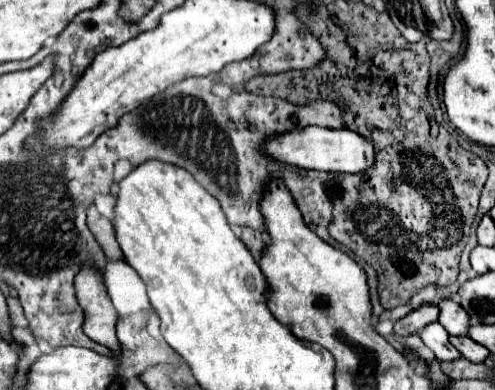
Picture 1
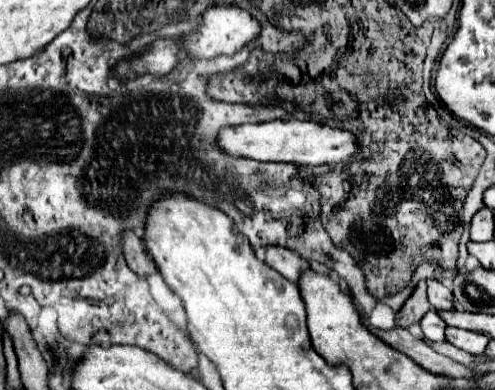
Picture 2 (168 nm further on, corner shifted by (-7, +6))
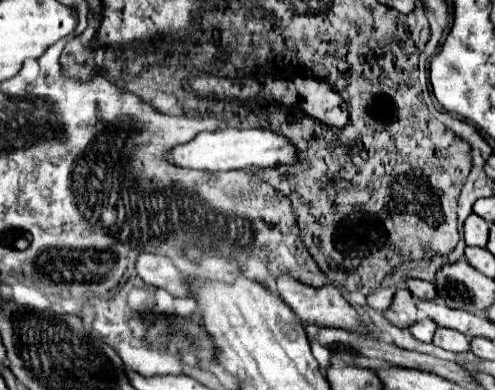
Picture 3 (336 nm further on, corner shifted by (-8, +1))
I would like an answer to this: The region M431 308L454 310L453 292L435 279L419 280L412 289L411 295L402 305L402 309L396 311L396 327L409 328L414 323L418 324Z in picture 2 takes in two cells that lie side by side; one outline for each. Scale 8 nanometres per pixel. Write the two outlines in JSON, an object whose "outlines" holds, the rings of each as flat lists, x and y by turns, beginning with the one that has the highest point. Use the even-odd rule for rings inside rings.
{"outlines":[[[435,279,426,280,427,285,427,300,432,308,436,310,451,311,453,306,453,292,445,287,440,281]],[[419,280,412,289,411,295,405,300,402,309,396,311,395,325,400,328,409,328,414,323,418,324,425,313,428,313,432,308,427,300,427,285,426,280]]]}

